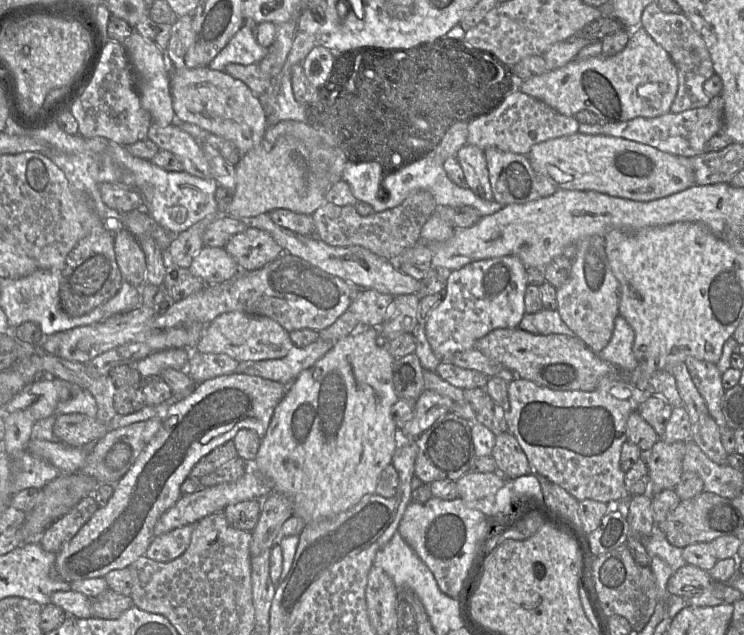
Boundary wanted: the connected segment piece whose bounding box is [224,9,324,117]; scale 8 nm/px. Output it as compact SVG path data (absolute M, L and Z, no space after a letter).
M304 9L299 20L290 20L276 25L276 35L268 54L261 61L251 65L228 64L224 72L245 83L259 100L266 117L274 112L284 75L295 64L302 64L309 52L317 45L316 33L323 24L324 17L318 12L314 18L309 9Z

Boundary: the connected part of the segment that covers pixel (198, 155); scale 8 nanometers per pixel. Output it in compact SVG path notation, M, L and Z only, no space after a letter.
M152 122L147 138L154 142L160 150L175 155L183 164L184 172L201 179L212 179L200 142L178 126L171 124L162 127Z

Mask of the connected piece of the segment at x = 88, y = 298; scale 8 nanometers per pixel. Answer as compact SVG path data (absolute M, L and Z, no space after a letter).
M104 224L96 226L66 258L59 289L60 307L70 317L84 316L113 298L122 282L114 252L114 234Z

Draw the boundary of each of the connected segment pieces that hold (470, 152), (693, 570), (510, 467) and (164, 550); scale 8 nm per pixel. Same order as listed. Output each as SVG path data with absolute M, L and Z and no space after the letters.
M465 144L457 153L468 187L484 200L494 200L486 156L481 148Z
M685 564L672 573L667 582L670 595L691 598L702 593L711 584L709 572L691 564Z
M510 431L496 435L491 456L496 461L498 472L506 479L531 473L532 468L527 456Z
M188 524L167 533L155 536L145 556L157 562L170 562L188 548L195 524Z

